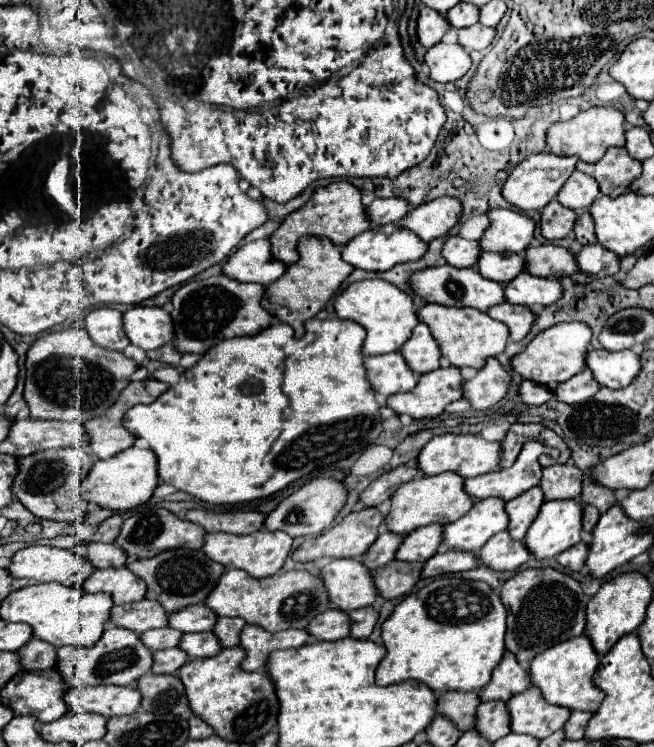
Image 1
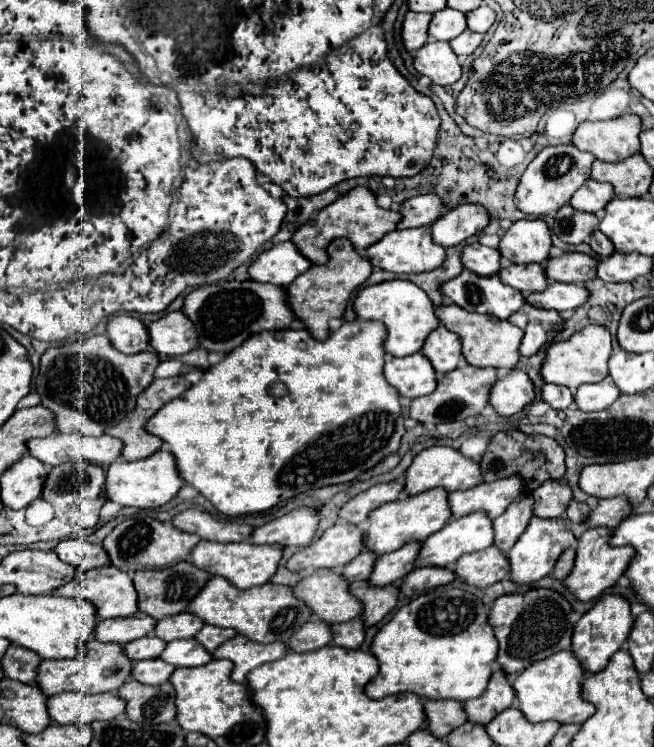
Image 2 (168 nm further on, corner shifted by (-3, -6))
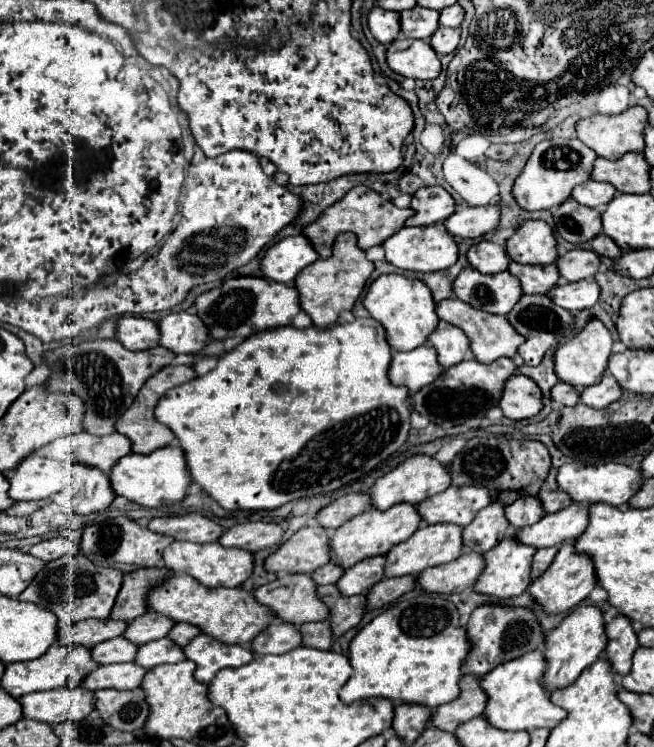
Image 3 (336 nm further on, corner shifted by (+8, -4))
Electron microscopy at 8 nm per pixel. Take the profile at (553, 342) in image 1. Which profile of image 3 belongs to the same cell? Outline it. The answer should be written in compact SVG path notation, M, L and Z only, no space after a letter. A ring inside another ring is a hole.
M591 320L573 340L569 340L565 346L557 348L555 352L555 374L563 380L573 384L575 388L585 388L591 384L597 384L607 368L609 356L611 356L613 338L611 332L605 328L601 320Z

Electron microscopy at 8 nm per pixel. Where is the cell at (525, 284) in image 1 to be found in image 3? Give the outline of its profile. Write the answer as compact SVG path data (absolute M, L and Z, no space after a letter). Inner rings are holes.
M579 280L579 282L561 282L549 292L551 300L567 308L569 312L587 310L599 300L599 288L595 280Z

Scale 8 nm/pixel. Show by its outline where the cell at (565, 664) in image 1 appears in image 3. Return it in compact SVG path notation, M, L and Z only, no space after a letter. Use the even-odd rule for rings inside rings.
M527 652L525 656L513 658L491 672L487 672L485 678L481 678L481 688L487 694L487 706L483 710L483 718L499 730L535 730L535 728L555 728L567 712L559 706L553 706L547 692L539 684L539 678L545 672L545 658L537 652Z

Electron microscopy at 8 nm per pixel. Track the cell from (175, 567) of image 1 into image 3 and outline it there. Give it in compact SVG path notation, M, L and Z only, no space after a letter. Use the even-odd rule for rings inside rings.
M139 568L135 572L125 574L123 578L123 586L119 590L119 596L115 600L115 606L109 614L109 618L113 620L133 620L141 614L145 614L147 604L145 604L145 596L149 592L149 588L153 588L157 582L165 580L165 576L169 574L169 570L165 568Z

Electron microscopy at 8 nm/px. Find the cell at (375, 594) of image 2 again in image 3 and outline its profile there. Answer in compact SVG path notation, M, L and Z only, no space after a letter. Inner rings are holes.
M335 584L319 586L317 596L329 606L329 622L333 628L333 636L343 636L349 628L357 626L361 622L361 616L365 612L365 596L341 596Z

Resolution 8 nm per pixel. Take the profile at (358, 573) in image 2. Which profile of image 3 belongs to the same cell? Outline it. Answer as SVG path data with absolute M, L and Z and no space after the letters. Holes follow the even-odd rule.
M329 562L329 564L321 566L321 568L317 568L317 570L311 574L311 578L313 578L313 582L315 582L317 586L323 586L323 584L335 584L335 582L341 578L341 574L343 574L343 568L339 568L337 564Z

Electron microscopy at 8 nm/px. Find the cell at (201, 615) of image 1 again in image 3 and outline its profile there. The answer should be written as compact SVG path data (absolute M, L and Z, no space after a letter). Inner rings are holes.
M149 610L145 612L145 616L137 616L137 620L129 622L129 628L125 630L125 638L141 646L163 638L171 628L173 628L173 620Z

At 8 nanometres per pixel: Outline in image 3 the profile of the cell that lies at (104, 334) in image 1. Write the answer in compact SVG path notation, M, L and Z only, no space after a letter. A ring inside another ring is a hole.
M123 316L117 324L117 340L129 350L149 350L159 344L157 322L141 316Z

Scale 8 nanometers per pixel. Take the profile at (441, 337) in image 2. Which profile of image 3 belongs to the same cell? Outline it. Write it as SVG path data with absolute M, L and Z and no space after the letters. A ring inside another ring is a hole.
M439 322L437 330L429 336L429 344L437 350L443 368L459 364L469 354L467 334L449 322Z

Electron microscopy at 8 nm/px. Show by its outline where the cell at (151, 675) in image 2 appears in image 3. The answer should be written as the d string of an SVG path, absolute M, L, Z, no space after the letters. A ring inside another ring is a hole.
M135 662L129 664L109 664L95 668L81 686L89 692L95 692L99 688L115 688L115 690L133 690L139 688L143 676L147 674L145 668L137 666Z

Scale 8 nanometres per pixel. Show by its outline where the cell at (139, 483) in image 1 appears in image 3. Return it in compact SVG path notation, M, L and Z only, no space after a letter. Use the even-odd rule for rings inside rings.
M175 444L163 446L151 454L129 452L111 470L111 486L115 494L125 496L127 500L147 508L157 508L183 500L189 484L191 484L191 476L185 464L185 452L181 452L181 446Z

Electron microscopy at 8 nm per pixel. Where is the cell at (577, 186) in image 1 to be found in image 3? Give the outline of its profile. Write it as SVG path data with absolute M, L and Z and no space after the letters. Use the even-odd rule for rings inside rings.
M587 180L585 184L577 186L573 190L573 198L589 208L599 208L609 204L615 198L615 188L607 182L595 182L595 180Z

